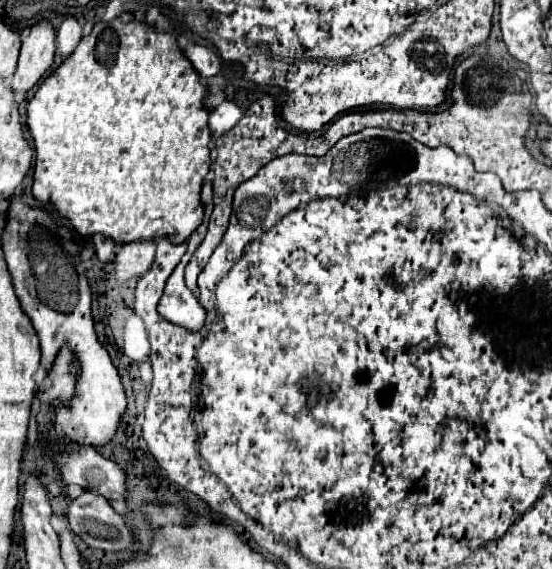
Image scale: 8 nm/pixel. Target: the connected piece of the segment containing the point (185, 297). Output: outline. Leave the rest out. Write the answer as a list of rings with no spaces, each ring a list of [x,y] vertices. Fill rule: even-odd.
[[[206,181],[202,187],[202,201],[206,203],[206,217],[202,221],[202,225],[196,229],[196,233],[192,233],[192,237],[188,239],[188,251],[184,253],[182,261],[176,265],[176,269],[172,271],[172,275],[168,277],[166,289],[164,289],[164,297],[158,303],[158,313],[176,323],[182,325],[186,329],[200,329],[204,327],[206,315],[208,311],[202,307],[202,303],[198,301],[198,297],[186,287],[184,283],[184,267],[190,261],[192,253],[198,249],[200,241],[204,239],[204,233],[208,229],[208,221],[212,215],[212,205],[214,205],[214,191],[212,191],[212,181]]]

